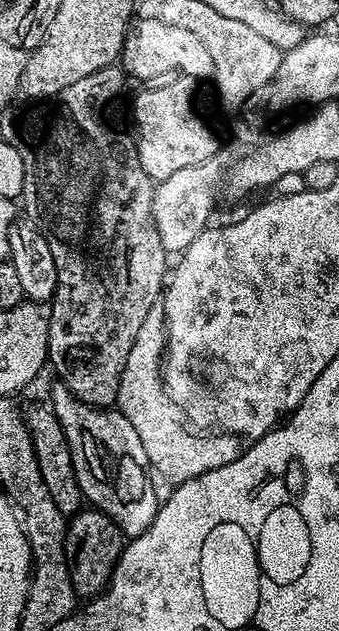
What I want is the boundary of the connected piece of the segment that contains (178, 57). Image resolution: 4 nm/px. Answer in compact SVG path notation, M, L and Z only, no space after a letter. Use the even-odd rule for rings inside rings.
M160 17L139 19L126 31L125 45L119 56L120 66L132 78L134 75L137 79L145 79L141 81L161 81L174 73L180 73L195 77L199 81L205 81L212 76L211 53L207 45L203 45L203 41L199 41L199 37L191 33L191 29L171 25L169 20Z

